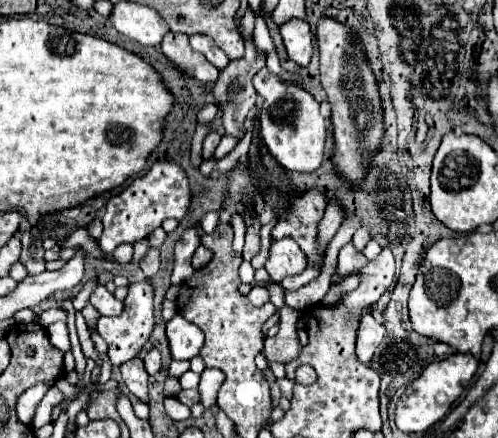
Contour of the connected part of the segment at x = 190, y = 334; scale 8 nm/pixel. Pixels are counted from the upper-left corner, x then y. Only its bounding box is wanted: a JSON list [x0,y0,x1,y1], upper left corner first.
[166,314,204,360]

